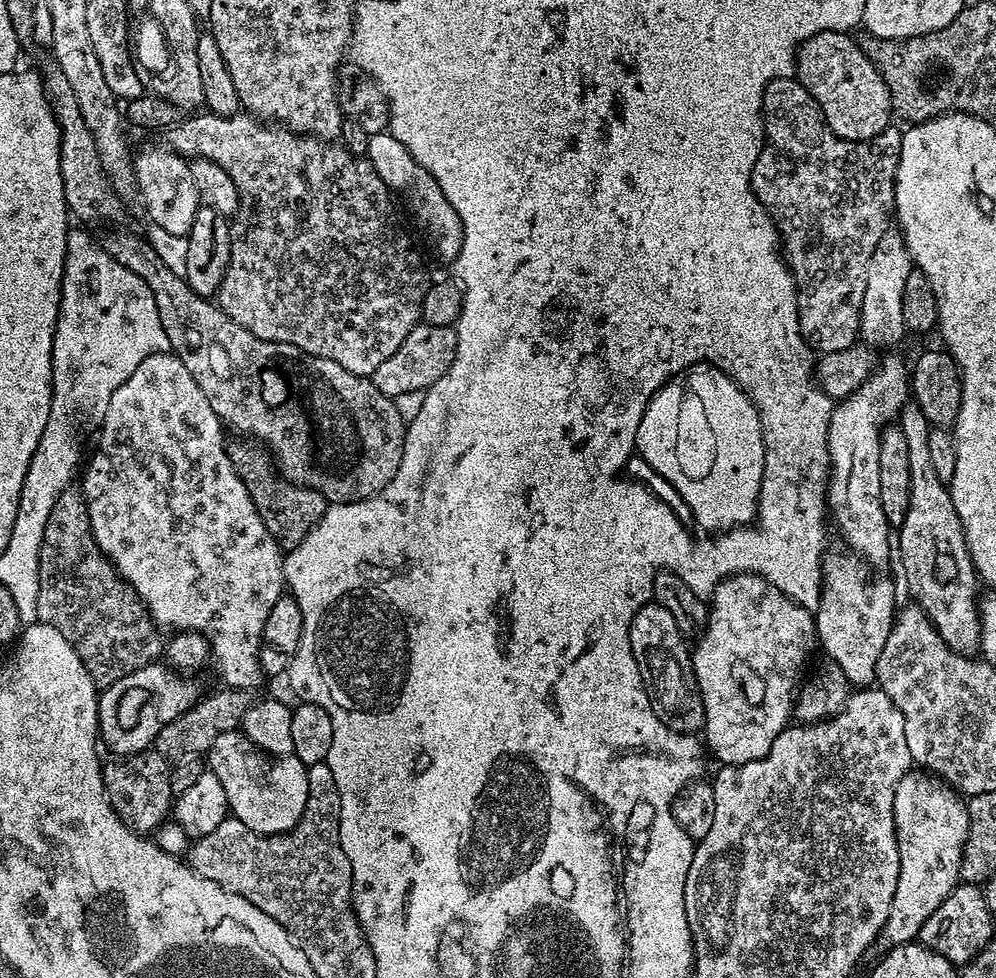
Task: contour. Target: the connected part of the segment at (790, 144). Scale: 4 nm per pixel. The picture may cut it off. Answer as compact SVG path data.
M779 76L770 81L764 88L764 145L758 154L758 162L754 162L752 171L752 193L762 202L762 206L772 216L776 223L776 231L782 241L784 263L796 280L796 301L798 302L798 322L802 338L812 349L813 353L823 354L834 350L846 350L857 343L860 336L860 311L862 310L862 294L866 294L866 266L870 266L870 254L874 254L874 246L878 246L878 238L890 227L894 220L896 207L896 171L902 150L902 132L896 126L889 126L885 132L869 140L843 140L830 130L824 121L818 102L808 93L799 80L787 76Z

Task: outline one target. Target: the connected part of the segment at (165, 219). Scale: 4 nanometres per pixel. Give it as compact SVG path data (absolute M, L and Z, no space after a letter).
M144 148L140 153L137 151L134 156L136 181L147 219L152 219L166 235L184 238L194 226L194 214L202 205L190 174L189 161L179 151L169 148Z

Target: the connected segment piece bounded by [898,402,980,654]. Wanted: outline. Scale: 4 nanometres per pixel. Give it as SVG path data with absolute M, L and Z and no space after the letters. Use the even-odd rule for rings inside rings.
M914 402L905 404L900 411L900 419L898 427L902 430L902 434L906 434L906 458L908 459L908 505L906 506L906 518L898 525L900 532L900 564L904 567L904 584L908 587L908 592L913 596L915 607L920 608L928 615L928 620L936 628L937 634L942 638L942 642L947 648L953 648L955 652L961 654L972 654L980 647L980 620L978 610L978 593L976 594L976 584L978 585L978 577L976 568L972 564L970 558L970 550L966 546L966 538L962 530L962 522L958 522L958 510L954 510L954 502L952 501L952 493L949 485L942 478L938 478L938 473L934 471L934 465L930 462L930 430L933 425L929 424L926 414L922 414L922 410Z

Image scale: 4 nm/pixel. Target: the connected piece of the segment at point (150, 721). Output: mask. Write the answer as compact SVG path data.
M157 662L142 666L138 670L134 670L134 674L126 674L126 678L118 678L118 682L103 689L98 696L100 701L98 736L103 747L105 744L113 752L111 755L116 758L132 756L135 752L149 751L155 745L156 736L162 730L162 726L166 726L166 722L174 722L174 718L178 718L178 714L186 714L186 710L190 710L190 706L194 706L200 699L202 689L192 680L195 679L191 675L181 674L169 667L167 663Z

